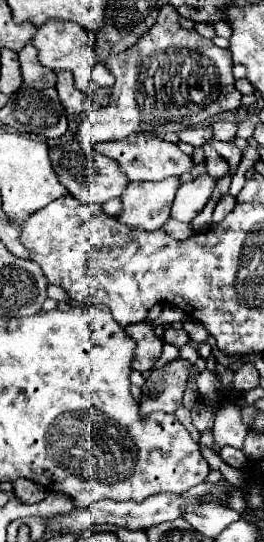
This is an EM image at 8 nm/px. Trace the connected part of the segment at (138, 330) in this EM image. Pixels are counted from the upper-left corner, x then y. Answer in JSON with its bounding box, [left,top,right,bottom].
[125,321,163,371]

